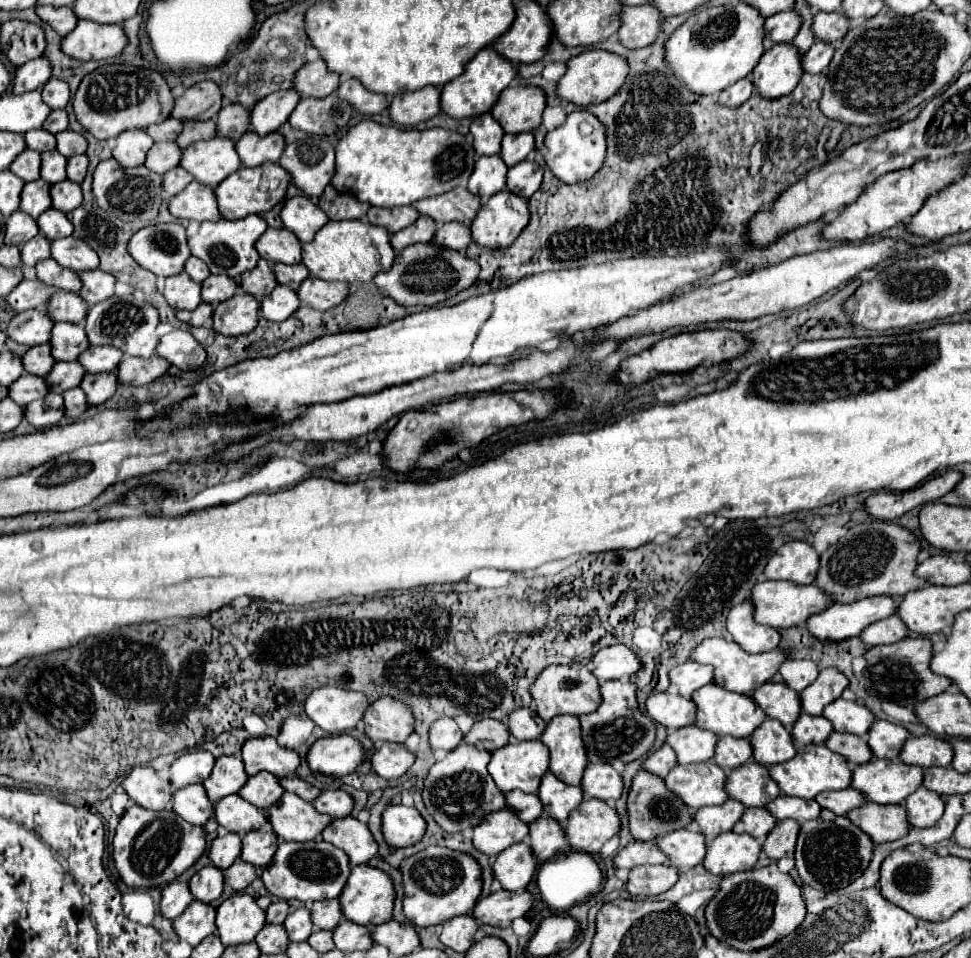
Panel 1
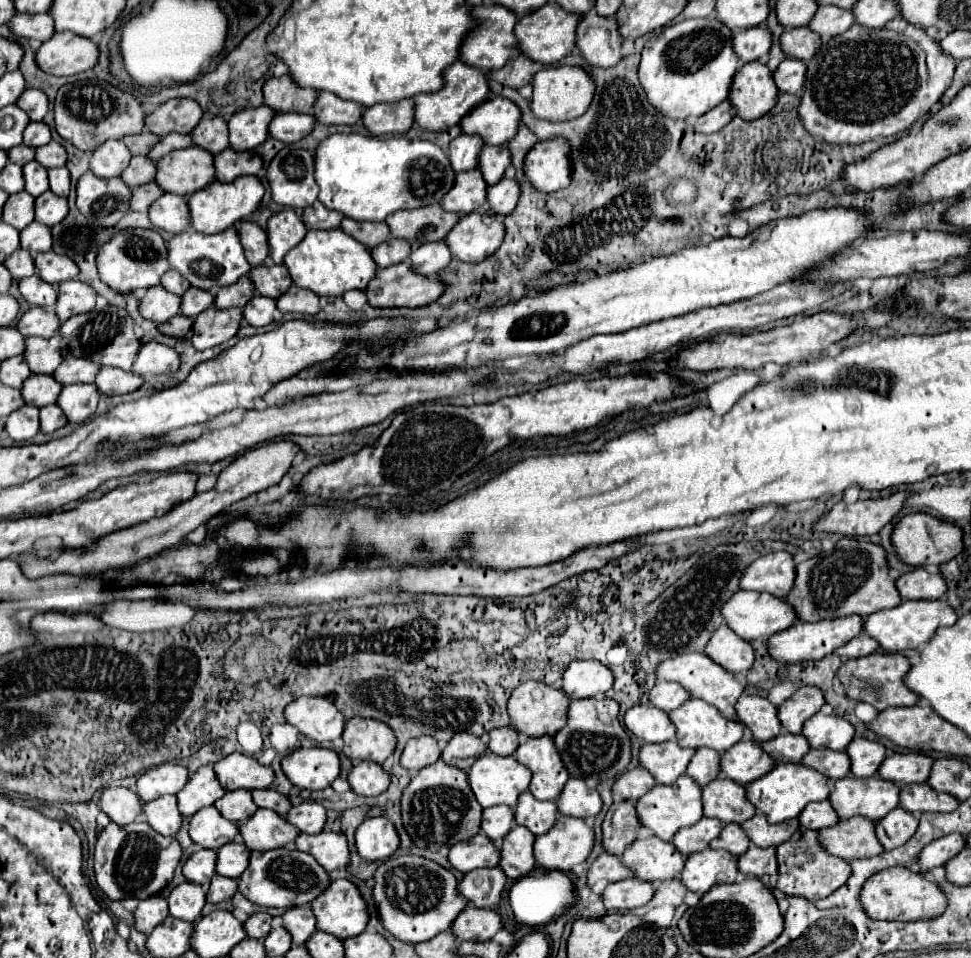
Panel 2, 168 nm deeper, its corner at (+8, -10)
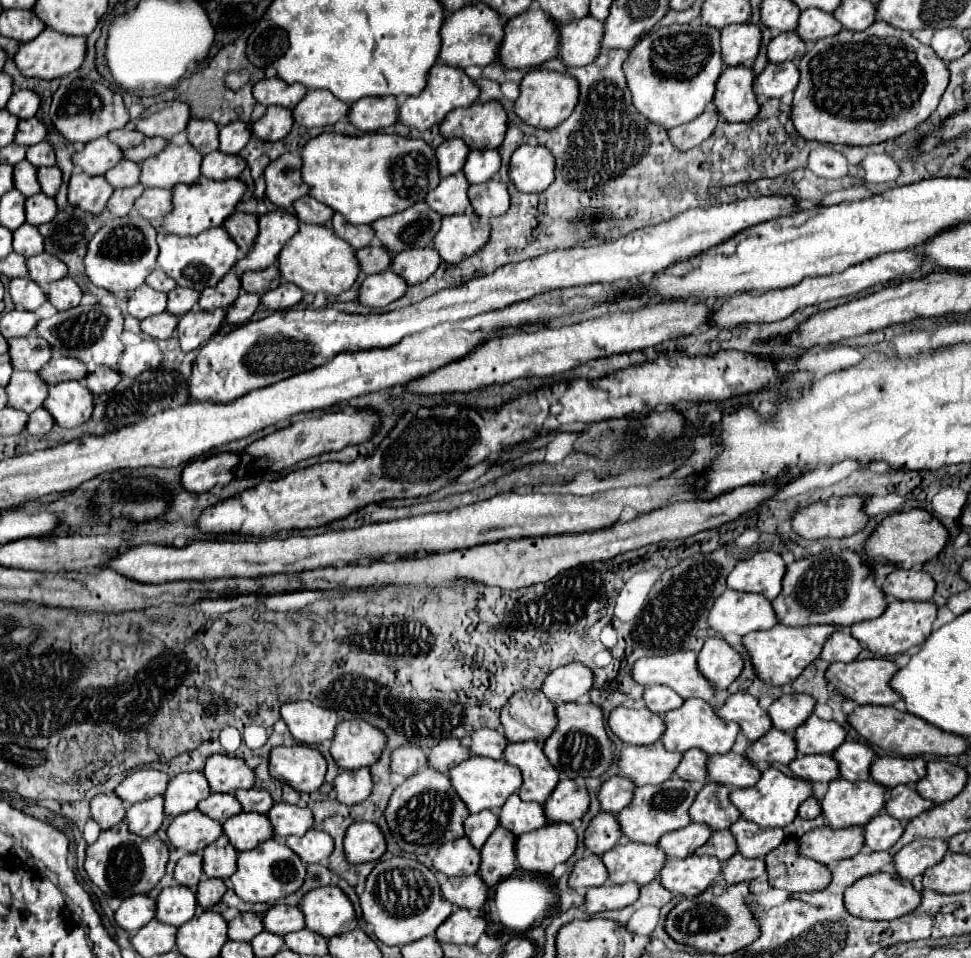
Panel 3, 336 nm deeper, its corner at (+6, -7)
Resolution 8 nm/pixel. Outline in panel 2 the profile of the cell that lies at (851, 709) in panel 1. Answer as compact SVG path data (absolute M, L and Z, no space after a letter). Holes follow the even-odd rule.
M815 713L803 725L801 735L807 739L809 747L813 747L813 749L845 751L845 747L851 743L851 739L855 735L855 729L843 717Z

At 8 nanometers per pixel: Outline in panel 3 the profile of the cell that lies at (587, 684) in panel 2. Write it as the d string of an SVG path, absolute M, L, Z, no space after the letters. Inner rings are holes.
M567 664L553 670L543 682L543 694L551 702L577 702L595 684L595 674L585 664Z

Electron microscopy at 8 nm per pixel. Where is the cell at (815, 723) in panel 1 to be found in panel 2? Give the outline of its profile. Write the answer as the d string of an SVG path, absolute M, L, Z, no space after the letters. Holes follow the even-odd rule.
M779 733L775 739L765 741L761 747L769 757L773 757L775 763L799 763L809 751L807 739L793 733Z

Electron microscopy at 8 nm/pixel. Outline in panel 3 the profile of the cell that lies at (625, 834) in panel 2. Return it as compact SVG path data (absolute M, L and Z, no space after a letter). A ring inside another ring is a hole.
M601 812L597 814L587 832L585 832L585 846L603 856L603 852L609 852L611 848L615 848L615 844L623 838L623 832L621 832L621 826L617 822L617 816L609 814L609 812Z

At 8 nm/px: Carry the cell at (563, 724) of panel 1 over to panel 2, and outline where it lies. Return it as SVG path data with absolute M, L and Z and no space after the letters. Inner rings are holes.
M543 735L543 737L525 739L521 747L515 751L515 759L533 773L529 791L535 799L539 801L559 799L559 793L563 791L569 773L563 767L553 737Z

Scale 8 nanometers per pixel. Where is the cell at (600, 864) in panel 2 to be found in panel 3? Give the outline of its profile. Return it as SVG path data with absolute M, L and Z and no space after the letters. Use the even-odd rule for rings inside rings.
M585 854L583 860L579 860L569 876L569 886L575 890L587 890L591 886L603 886L609 880L609 872L597 854Z

